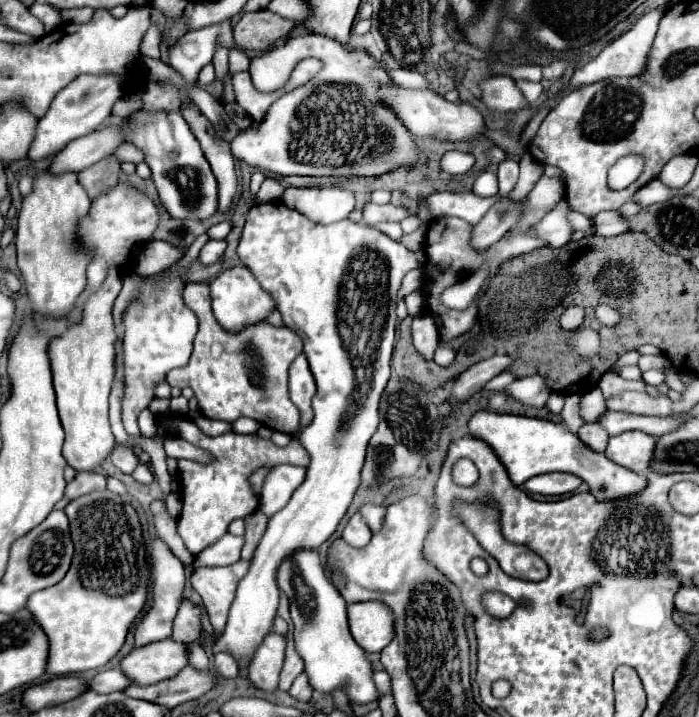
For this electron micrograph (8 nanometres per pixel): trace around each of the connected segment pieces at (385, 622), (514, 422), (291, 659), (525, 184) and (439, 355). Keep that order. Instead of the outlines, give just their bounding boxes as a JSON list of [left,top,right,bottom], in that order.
[[347,601,393,653],[469,411,647,501],[279,629,303,691],[509,153,543,199],[433,341,457,367]]

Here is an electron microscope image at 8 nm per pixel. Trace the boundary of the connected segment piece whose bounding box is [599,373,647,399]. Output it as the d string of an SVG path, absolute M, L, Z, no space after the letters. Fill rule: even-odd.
M615 373L603 375L601 381L599 381L599 387L601 387L605 399L611 399L611 397L615 397L615 395L621 395L623 391L639 391L639 393L645 393L645 391L647 391L647 383L645 383L643 379L625 381L625 379L621 379L619 375L615 375Z

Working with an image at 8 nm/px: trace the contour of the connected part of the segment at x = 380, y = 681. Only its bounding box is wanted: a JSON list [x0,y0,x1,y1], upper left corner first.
[373,671,392,698]

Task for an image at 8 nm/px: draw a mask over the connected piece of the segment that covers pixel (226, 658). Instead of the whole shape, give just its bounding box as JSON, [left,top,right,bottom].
[213,651,239,679]

